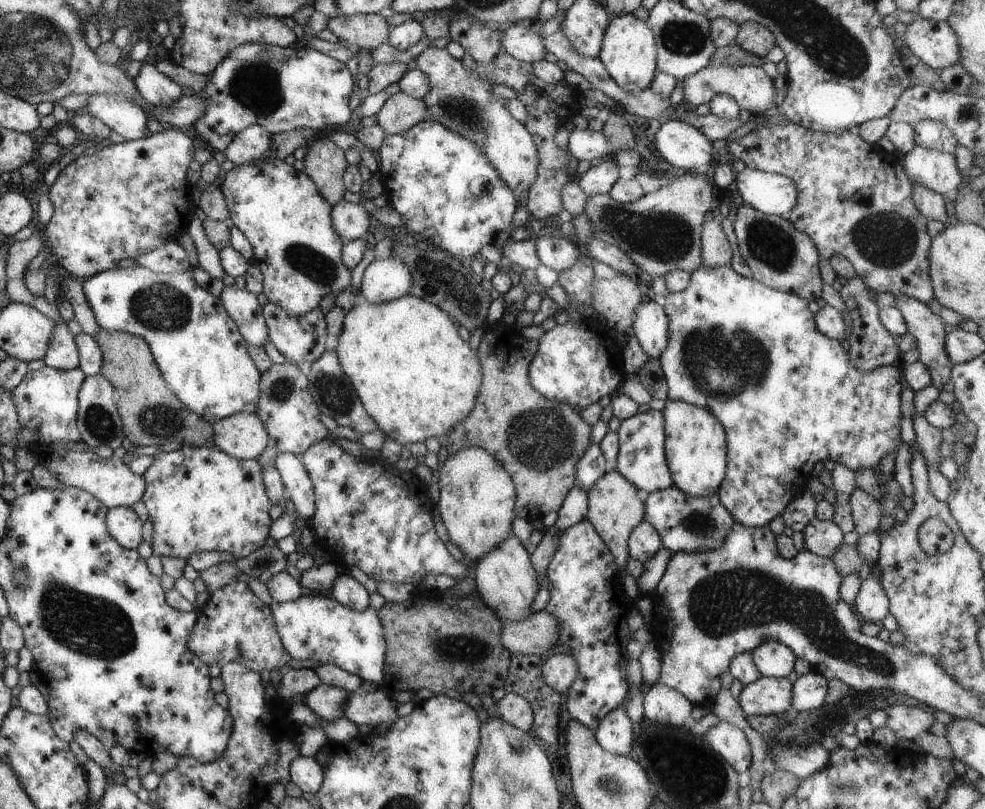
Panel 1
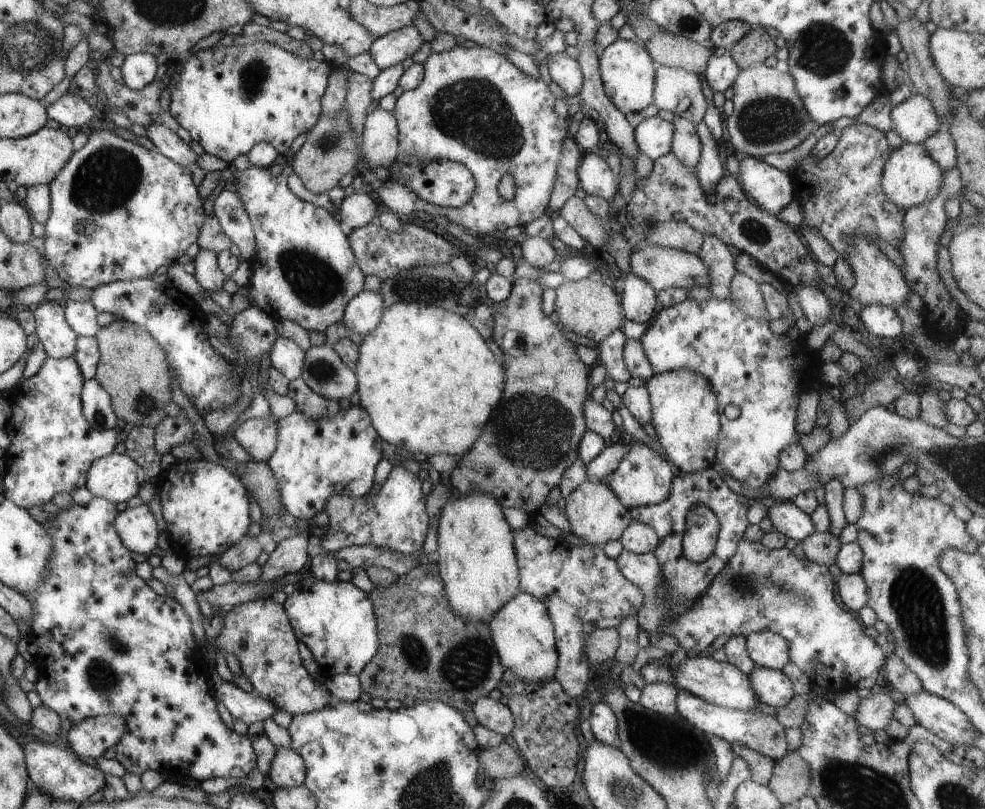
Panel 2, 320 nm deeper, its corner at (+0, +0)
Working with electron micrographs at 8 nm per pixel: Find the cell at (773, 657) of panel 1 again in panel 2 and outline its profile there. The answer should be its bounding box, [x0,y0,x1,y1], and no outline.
[745,632,789,670]

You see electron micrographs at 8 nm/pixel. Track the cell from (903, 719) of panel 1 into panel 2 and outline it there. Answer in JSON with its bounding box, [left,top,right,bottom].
[853,692,897,732]

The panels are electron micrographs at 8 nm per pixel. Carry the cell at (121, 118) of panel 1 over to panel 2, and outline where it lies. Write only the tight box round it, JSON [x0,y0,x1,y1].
[147,121,196,167]

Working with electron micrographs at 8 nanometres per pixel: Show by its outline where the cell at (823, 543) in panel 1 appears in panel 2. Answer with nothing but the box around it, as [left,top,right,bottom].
[766,501,816,543]

